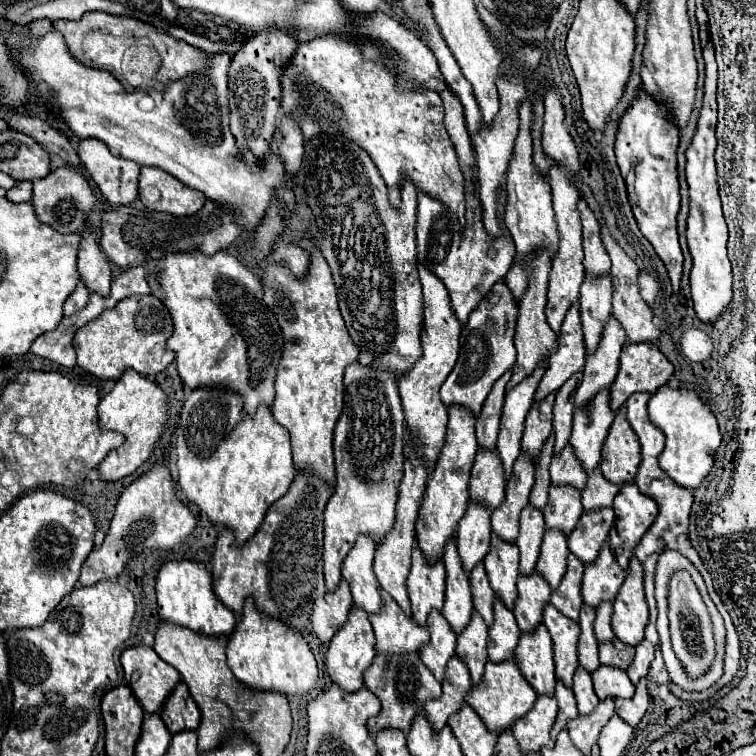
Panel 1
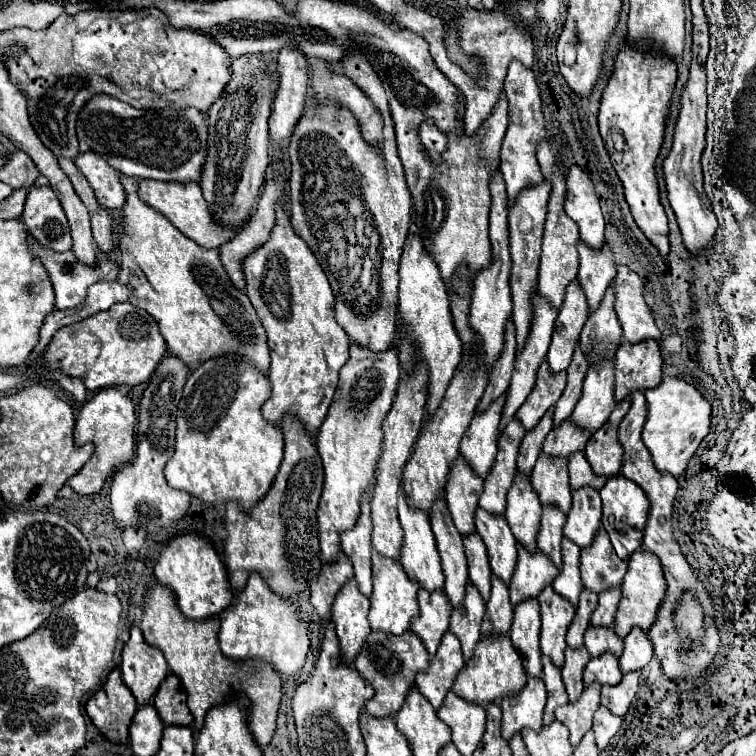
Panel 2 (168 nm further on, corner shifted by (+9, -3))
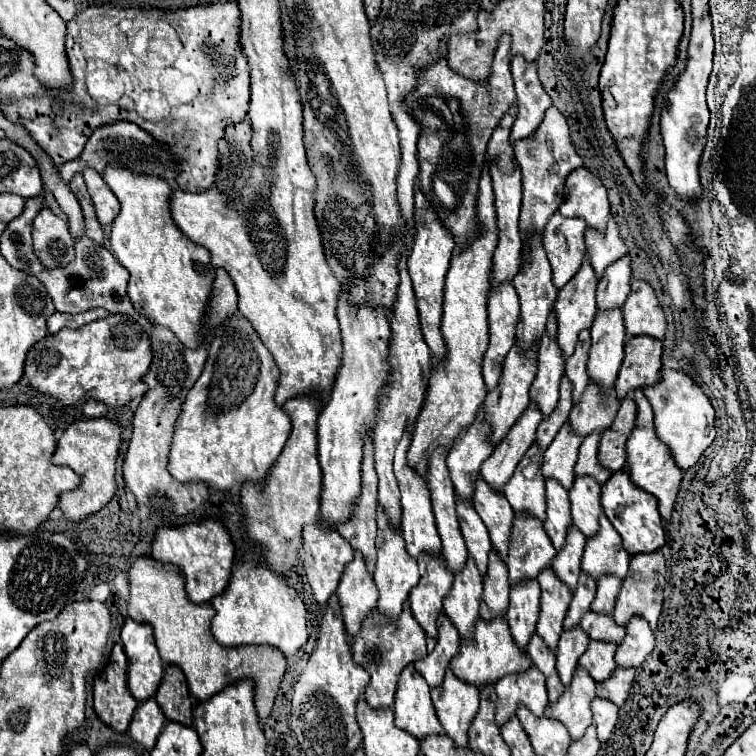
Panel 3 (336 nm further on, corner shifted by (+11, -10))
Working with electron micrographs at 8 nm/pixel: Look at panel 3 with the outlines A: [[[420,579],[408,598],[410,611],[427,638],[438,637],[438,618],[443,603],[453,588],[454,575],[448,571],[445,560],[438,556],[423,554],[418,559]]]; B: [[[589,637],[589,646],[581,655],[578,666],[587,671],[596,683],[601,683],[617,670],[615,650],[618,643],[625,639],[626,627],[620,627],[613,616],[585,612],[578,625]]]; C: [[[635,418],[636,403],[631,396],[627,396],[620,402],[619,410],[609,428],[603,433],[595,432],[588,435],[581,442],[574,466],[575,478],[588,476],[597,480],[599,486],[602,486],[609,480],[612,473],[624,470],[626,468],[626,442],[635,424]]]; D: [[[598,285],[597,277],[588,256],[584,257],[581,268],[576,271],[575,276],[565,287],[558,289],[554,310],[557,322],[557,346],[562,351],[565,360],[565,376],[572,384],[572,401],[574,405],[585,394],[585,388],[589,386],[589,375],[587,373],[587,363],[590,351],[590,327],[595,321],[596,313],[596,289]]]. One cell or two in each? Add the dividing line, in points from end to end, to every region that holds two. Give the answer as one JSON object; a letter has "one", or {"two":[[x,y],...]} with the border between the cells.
{"A":"one","B":{"two":[[590,640],[605,640],[617,644]]},"C":{"two":[[600,433],[596,458],[611,473]]},"D":{"two":[[589,330],[583,329],[578,333],[574,350],[566,358]]}}

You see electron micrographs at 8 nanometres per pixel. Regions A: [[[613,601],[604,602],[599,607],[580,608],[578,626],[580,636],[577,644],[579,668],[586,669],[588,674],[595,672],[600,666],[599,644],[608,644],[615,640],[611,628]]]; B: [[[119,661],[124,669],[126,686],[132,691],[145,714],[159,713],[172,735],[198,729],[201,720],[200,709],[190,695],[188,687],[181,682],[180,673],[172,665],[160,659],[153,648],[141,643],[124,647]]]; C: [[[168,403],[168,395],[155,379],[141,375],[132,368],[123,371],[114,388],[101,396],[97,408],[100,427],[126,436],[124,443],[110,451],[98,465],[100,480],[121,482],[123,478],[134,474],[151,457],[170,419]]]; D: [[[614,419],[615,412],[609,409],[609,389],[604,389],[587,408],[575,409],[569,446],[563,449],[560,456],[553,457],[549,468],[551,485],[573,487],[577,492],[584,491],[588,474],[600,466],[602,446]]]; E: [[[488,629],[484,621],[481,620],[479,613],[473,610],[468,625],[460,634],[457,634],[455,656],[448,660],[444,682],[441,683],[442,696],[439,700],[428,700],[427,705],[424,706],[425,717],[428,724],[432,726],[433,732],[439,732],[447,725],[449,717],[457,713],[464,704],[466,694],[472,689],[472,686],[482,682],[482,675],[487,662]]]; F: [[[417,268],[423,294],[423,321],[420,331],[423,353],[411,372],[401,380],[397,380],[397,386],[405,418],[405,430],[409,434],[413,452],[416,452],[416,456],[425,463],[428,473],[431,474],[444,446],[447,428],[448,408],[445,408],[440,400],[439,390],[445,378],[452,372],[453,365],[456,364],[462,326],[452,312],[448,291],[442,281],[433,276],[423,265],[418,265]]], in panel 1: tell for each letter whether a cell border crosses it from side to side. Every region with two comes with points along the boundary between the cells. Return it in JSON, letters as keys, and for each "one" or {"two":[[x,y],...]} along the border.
{"A":{"two":[[595,608],[592,629],[598,644]]},"B":{"two":[[181,682],[171,691],[160,707],[160,712]]},"C":"one","D":{"two":[[569,446],[578,464],[587,474]]},"E":{"two":[[455,656],[467,668],[472,685]]},"F":"one"}

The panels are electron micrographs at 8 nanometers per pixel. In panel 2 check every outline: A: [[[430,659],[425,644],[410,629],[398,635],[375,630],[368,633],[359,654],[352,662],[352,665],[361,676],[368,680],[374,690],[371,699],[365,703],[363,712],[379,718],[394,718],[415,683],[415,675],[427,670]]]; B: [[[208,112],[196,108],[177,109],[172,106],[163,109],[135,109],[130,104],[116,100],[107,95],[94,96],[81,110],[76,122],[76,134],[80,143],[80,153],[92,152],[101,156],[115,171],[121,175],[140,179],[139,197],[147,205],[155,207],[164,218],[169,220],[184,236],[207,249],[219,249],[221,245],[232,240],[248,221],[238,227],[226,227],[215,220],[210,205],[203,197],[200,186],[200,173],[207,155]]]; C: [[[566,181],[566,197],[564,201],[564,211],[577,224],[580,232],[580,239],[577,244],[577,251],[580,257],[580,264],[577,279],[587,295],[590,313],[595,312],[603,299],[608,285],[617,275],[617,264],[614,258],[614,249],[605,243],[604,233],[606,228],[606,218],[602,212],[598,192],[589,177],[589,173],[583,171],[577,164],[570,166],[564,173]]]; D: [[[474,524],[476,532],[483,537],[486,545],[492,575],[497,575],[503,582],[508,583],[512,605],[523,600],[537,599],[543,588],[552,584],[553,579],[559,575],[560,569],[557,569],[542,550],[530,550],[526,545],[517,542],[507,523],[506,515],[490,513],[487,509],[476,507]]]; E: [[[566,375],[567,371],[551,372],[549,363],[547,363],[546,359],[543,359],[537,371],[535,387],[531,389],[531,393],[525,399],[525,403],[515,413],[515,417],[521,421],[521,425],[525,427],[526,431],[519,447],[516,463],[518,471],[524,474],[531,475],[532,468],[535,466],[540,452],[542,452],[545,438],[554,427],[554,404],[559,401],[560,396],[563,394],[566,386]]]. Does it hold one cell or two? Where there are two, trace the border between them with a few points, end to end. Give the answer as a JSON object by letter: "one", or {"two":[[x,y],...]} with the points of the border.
{"A":"one","B":{"two":[[140,179],[152,178],[165,181],[199,183]]},"C":{"two":[[579,239],[595,248],[602,242],[604,243]]},"D":{"two":[[518,543],[516,545],[517,556],[515,565],[509,583]]},"E":{"two":[[553,407],[532,428],[526,431]]}}

